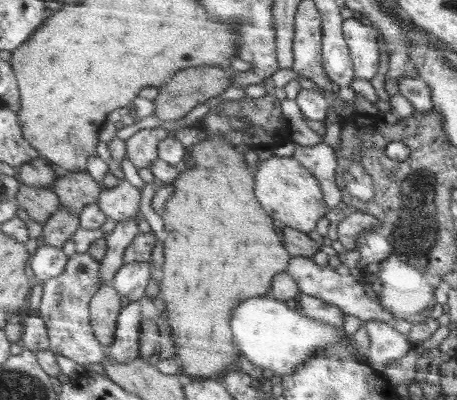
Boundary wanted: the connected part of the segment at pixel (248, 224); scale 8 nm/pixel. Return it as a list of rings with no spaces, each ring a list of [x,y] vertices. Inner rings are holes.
[[[214,135],[188,149],[190,162],[183,166],[183,175],[173,183],[175,193],[168,201],[166,211],[161,215],[166,225],[166,234],[163,239],[166,245],[166,264],[164,265],[164,278],[160,281],[160,297],[165,301],[165,305],[167,304],[168,313],[165,317],[172,328],[177,355],[179,355],[178,359],[182,361],[182,376],[188,380],[193,379],[193,381],[204,380],[205,378],[221,380],[231,373],[230,369],[235,363],[239,366],[238,359],[242,353],[232,330],[232,319],[235,316],[235,311],[245,300],[267,295],[272,289],[272,281],[277,275],[287,269],[292,259],[292,257],[289,257],[290,253],[286,247],[281,245],[279,235],[275,233],[274,220],[269,217],[269,214],[264,212],[264,208],[256,198],[256,195],[253,195],[253,175],[256,174],[247,167],[245,159],[241,155],[243,152],[241,148],[235,147],[229,142],[225,135]]]

